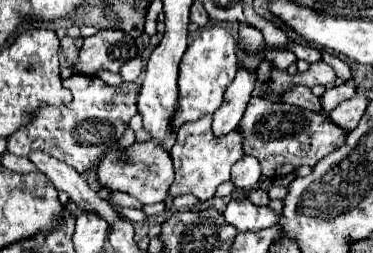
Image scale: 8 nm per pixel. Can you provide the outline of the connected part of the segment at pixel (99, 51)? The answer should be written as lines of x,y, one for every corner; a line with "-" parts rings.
100,30
98,34
84,38
76,64
70,66
74,74
98,76
100,70
118,74
122,64
136,56
136,42
122,30

